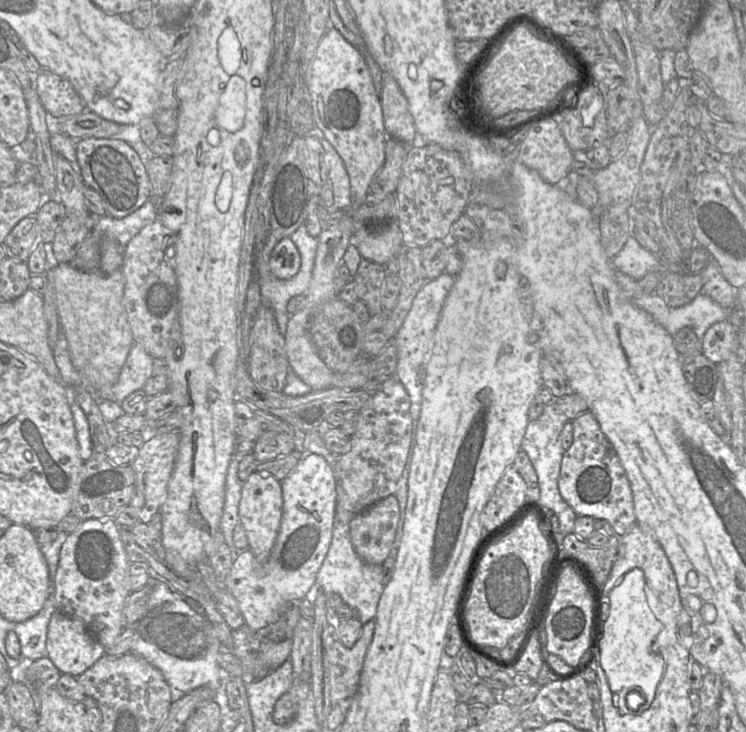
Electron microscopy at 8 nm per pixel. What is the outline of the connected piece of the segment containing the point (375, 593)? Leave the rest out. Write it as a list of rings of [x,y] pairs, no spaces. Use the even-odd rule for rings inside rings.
[[[336,511],[332,541],[318,571],[316,584],[327,595],[336,593],[358,613],[362,624],[374,620],[385,584],[381,565],[365,562],[355,551],[350,537],[350,521],[340,520]]]

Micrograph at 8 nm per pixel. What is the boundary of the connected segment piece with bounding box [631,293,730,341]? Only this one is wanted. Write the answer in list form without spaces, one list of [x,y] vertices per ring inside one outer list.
[[[654,293],[637,296],[631,301],[651,315],[671,336],[684,327],[690,327],[700,341],[710,326],[728,320],[730,315],[727,309],[703,293],[699,293],[690,303],[676,308],[666,305]]]

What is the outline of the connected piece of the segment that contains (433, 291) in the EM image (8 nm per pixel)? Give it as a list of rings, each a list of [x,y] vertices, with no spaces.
[[[444,272],[434,279],[426,280],[416,294],[412,306],[393,339],[397,348],[397,366],[394,376],[403,384],[411,401],[412,435],[407,460],[399,478],[394,495],[399,502],[400,517],[405,517],[408,498],[408,476],[416,444],[418,423],[420,419],[423,390],[427,376],[427,367],[434,347],[434,334],[440,319],[444,302],[453,287],[455,277]]]

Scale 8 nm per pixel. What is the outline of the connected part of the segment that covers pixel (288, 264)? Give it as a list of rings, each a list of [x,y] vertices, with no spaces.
[[[289,237],[281,239],[270,255],[271,273],[278,279],[287,280],[298,273],[300,265],[300,253],[294,242]]]

